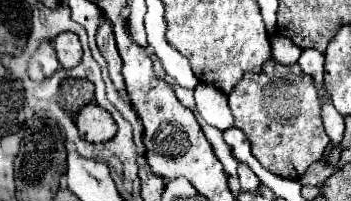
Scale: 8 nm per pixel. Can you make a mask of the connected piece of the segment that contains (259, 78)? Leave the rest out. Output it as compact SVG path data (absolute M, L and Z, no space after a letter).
M269 59L260 73L249 72L229 94L235 126L249 138L251 154L263 168L281 178L299 178L313 162L323 158L329 144L321 124L319 96L313 78L297 64L283 66Z

